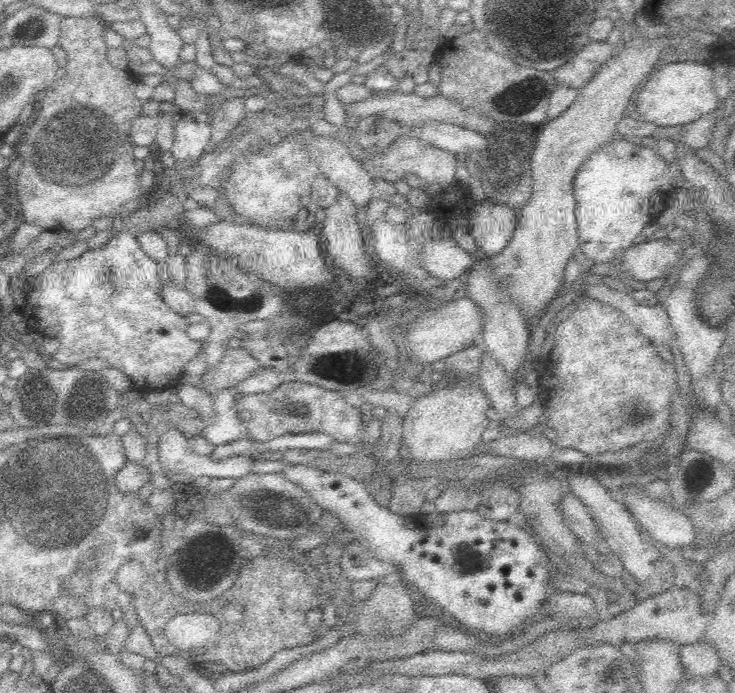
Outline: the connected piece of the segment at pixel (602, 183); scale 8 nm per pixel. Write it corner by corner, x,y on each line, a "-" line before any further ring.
615,137
580,166
574,180
579,248
595,265
613,262
641,239
641,230
655,221
664,208
680,205
681,200
671,191
677,184
669,164
659,155
656,147
644,148
638,142
631,143

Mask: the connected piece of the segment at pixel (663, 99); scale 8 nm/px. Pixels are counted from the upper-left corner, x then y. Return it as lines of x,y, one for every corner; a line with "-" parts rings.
672,62
646,78
636,92
633,109
643,121
669,127
690,124
712,112
719,102
709,65
700,62

